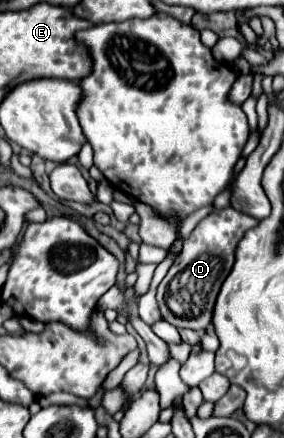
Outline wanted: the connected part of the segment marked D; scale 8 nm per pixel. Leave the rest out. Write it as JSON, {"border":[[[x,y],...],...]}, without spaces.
{"border":[[[225,207],[221,211],[209,213],[193,233],[183,241],[183,249],[169,273],[157,287],[157,303],[165,321],[175,325],[177,329],[205,329],[211,325],[213,305],[219,295],[219,289],[229,275],[235,263],[235,247],[245,235],[245,231],[257,227],[259,221],[247,213],[239,213],[233,207]]]}

